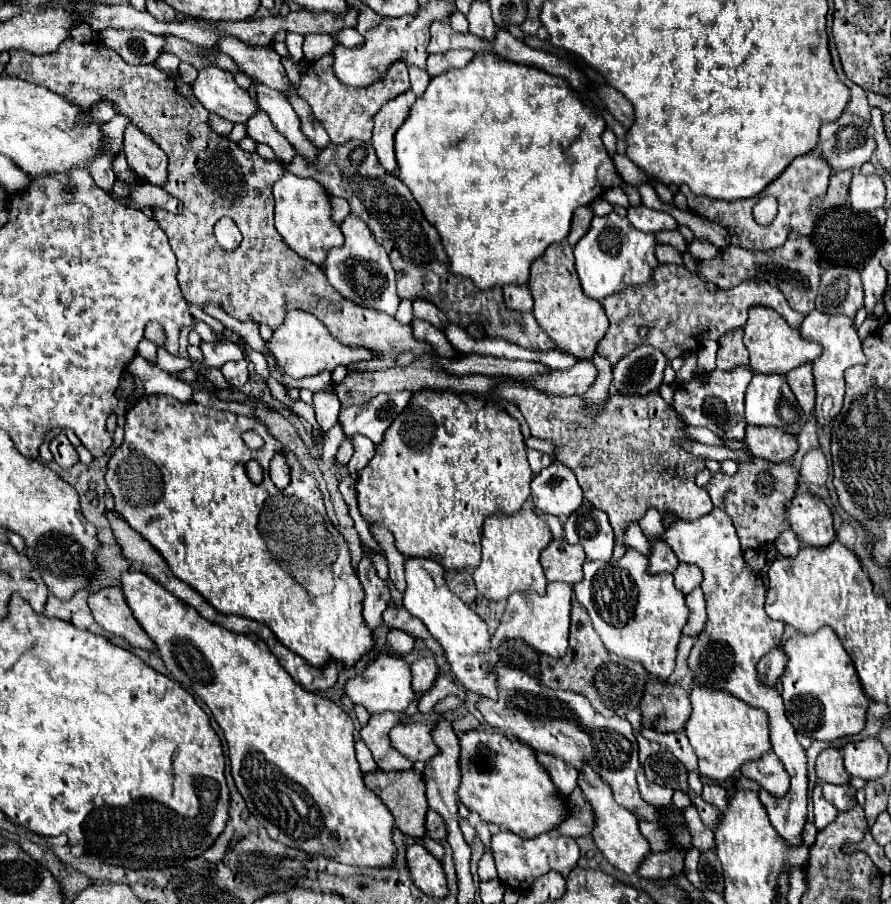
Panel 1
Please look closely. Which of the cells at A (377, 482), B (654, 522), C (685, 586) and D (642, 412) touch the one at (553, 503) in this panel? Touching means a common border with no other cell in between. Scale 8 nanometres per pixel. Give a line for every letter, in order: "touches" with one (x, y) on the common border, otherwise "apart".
A: touches (530, 486)
B: apart
C: apart
D: touches (575, 476)

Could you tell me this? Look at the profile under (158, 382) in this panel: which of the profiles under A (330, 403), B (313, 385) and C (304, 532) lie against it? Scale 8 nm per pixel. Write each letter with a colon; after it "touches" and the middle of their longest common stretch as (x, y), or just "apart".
A: apart
B: apart
C: touches (169, 395)

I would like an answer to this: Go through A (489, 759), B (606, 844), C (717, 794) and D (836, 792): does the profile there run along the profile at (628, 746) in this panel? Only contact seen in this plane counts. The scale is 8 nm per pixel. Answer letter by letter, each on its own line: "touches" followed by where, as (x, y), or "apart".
A: touches (512, 738)
B: touches (610, 789)
C: apart
D: apart

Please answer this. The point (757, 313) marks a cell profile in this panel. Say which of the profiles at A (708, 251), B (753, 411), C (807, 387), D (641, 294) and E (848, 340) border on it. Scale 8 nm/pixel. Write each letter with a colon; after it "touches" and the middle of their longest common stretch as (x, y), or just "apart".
A: apart
B: touches (770, 373)
C: touches (798, 366)
D: touches (772, 309)
E: touches (812, 341)

